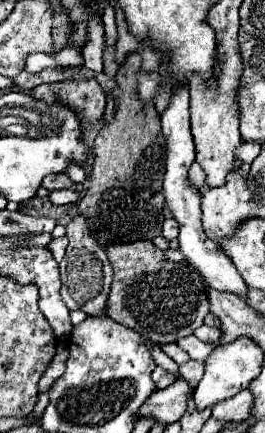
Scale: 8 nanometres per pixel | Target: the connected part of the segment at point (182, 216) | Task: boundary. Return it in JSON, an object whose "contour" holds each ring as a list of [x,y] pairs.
{"contour":[[[182,83],[178,87],[172,89],[172,97],[162,113],[162,133],[166,137],[168,143],[168,159],[166,159],[166,175],[164,175],[164,195],[166,195],[166,203],[174,215],[174,219],[180,223],[180,251],[184,253],[184,257],[190,261],[190,265],[194,265],[200,275],[206,279],[206,283],[210,287],[214,287],[216,291],[230,291],[242,299],[246,299],[248,295],[248,287],[244,283],[244,279],[238,275],[234,263],[226,257],[226,253],[214,243],[210,241],[204,231],[202,231],[202,223],[200,223],[200,191],[192,189],[188,183],[188,169],[194,163],[194,141],[192,141],[192,133],[190,133],[190,113],[188,113],[188,85]]]}

